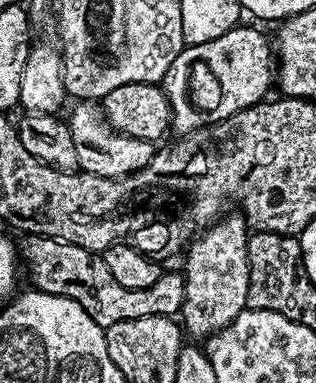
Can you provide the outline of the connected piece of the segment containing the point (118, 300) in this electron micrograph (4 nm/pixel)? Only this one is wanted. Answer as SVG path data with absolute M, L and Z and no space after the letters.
M26 235L23 238L23 241L20 241L20 257L24 262L25 272L26 269L30 272L30 281L34 284L31 286L37 292L60 295L80 303L80 307L84 307L84 311L88 311L88 315L92 315L92 319L96 319L98 325L105 327L112 323L124 323L128 319L145 317L174 317L181 310L184 300L182 296L184 281L179 274L177 277L170 271L163 272L162 277L156 279L156 283L152 283L152 287L147 289L124 287L116 283L116 279L112 279L112 271L108 271L108 263L104 263L104 259L99 254L88 251L84 247L76 247L71 241L59 241L57 237Z

